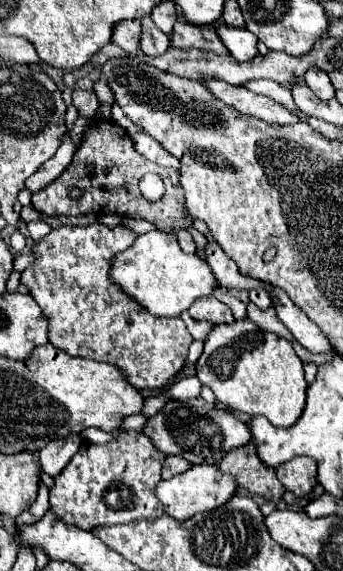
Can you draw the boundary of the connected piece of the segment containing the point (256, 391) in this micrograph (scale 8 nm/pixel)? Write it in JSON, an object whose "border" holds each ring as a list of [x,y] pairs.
{"border":[[[236,320],[232,324],[216,324],[204,342],[204,352],[196,362],[196,376],[198,380],[208,386],[214,396],[228,408],[250,414],[250,416],[264,416],[276,428],[288,428],[298,422],[304,412],[306,404],[306,390],[308,382],[304,378],[302,360],[296,356],[294,346],[276,336],[274,332],[260,330],[252,320]]]}

